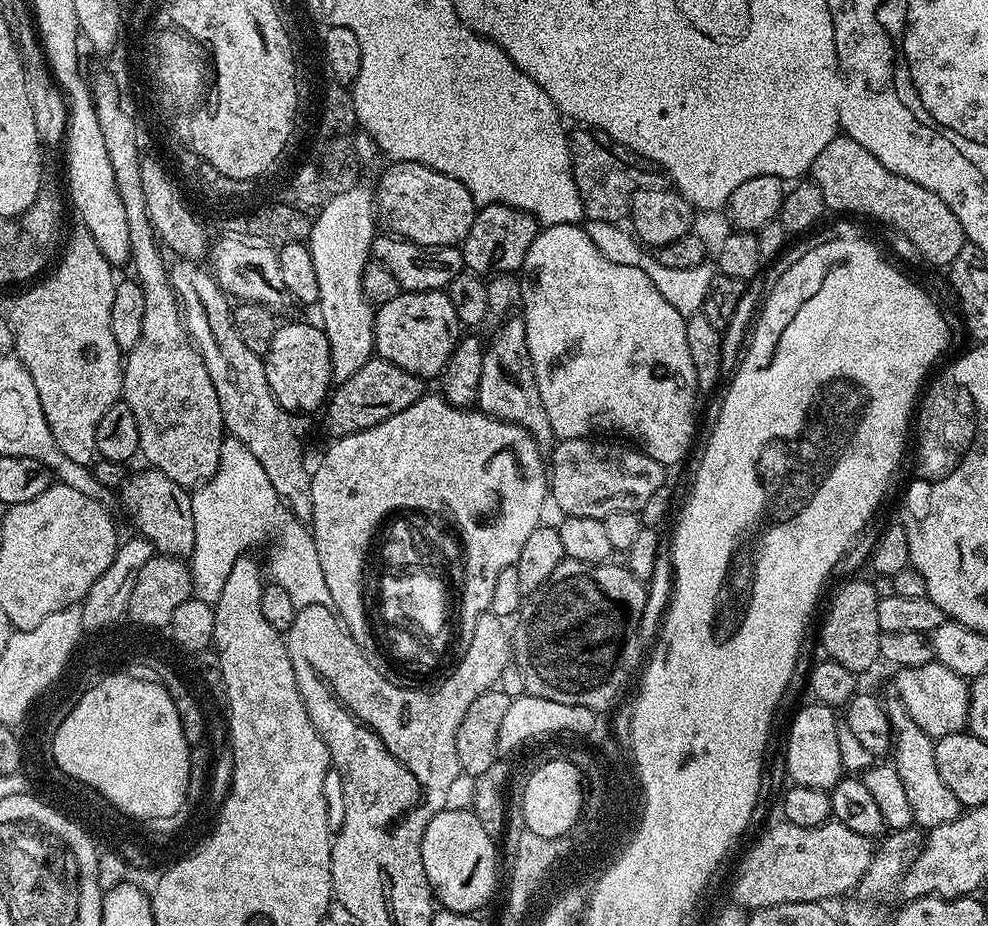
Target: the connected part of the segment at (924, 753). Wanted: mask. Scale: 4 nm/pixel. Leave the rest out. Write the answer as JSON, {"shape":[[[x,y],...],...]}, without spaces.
{"shape":[[[892,698],[886,704],[888,720],[892,724],[894,733],[894,752],[896,759],[894,765],[898,778],[902,780],[903,789],[906,790],[907,801],[912,811],[912,819],[921,829],[931,830],[942,826],[946,822],[956,820],[962,814],[962,806],[958,798],[954,798],[952,791],[942,782],[942,774],[938,774],[938,766],[934,762],[936,749],[933,737],[927,736],[906,714],[899,700]]]}

